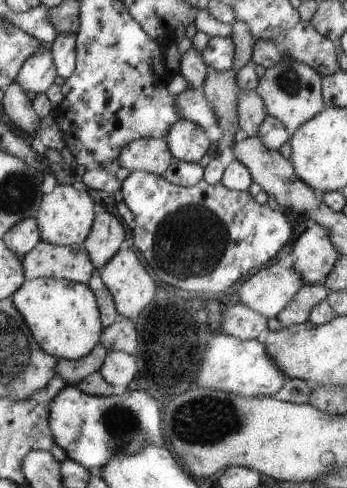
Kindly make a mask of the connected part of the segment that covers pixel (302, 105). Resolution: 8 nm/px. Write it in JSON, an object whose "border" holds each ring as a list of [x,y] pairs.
{"border":[[[281,55],[280,61],[274,67],[266,69],[254,91],[264,101],[266,114],[278,119],[290,136],[326,107],[320,73],[314,71],[308,63],[298,63],[284,55]]]}

